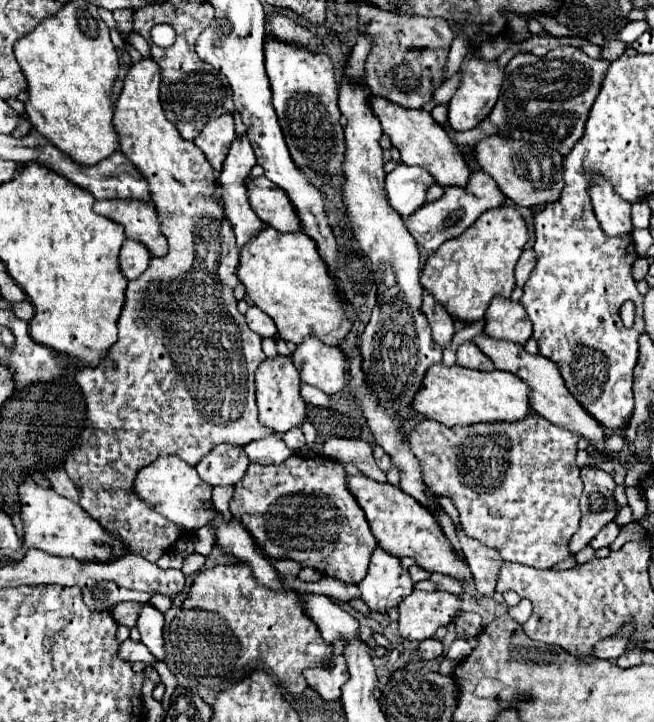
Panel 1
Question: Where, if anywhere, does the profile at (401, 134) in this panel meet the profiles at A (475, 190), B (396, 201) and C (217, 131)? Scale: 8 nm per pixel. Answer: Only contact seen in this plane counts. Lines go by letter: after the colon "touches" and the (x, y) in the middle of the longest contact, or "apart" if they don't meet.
A: touches (458, 186)
B: touches (419, 167)
C: apart

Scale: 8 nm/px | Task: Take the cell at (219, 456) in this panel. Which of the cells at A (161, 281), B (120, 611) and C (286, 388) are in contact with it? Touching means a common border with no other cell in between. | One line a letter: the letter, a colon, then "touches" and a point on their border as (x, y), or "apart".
A: touches (217, 445)
B: apart
C: apart

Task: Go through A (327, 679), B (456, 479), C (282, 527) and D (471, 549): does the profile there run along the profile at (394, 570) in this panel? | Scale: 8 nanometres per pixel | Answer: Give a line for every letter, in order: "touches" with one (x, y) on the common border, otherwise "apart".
A: apart
B: apart
C: touches (367, 565)
D: apart

